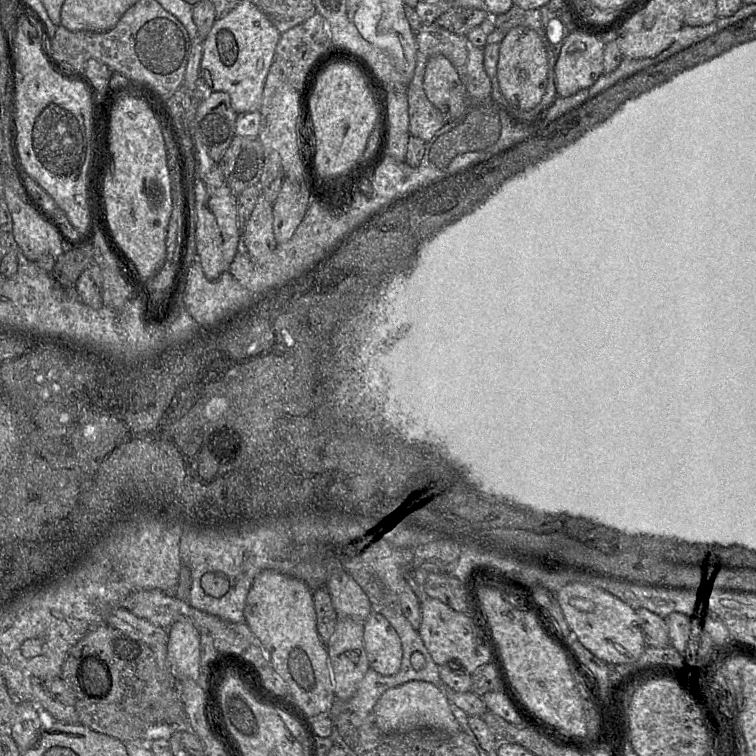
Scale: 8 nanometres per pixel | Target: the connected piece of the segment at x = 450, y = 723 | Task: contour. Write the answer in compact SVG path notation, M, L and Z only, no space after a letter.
M409 681L386 690L380 696L373 708L374 722L384 734L407 733L416 729L436 729L456 734L462 730L449 705L441 688L424 681Z

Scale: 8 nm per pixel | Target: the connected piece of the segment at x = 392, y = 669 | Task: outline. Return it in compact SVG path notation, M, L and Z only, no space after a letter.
M371 612L364 622L364 648L369 667L382 676L398 673L402 663L401 640L389 623L378 612Z

